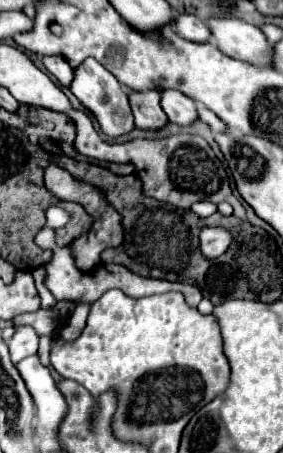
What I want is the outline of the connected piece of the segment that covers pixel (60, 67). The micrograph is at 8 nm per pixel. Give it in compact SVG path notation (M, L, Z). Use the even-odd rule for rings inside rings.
M45 56L43 58L43 64L45 68L59 80L61 86L69 88L71 82L73 82L73 68L67 64L67 60L63 60L61 56L55 58L55 56Z

